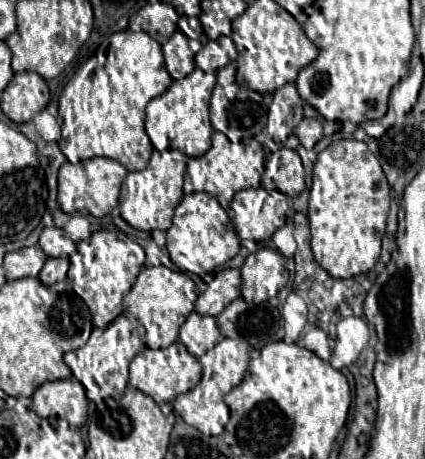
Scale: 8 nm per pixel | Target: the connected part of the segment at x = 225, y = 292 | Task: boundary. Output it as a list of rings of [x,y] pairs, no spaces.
[[[223,269],[223,271],[215,273],[213,281],[197,297],[195,311],[201,315],[217,317],[239,295],[241,295],[241,273],[239,273],[239,269]]]

